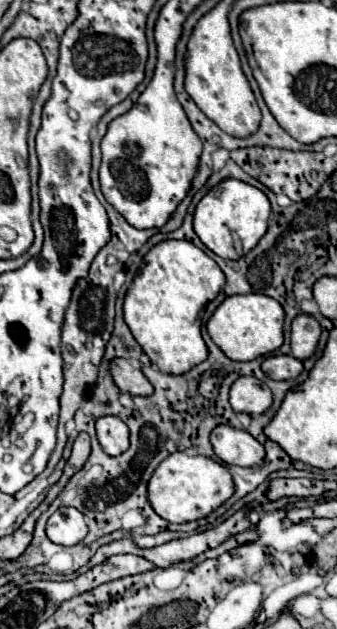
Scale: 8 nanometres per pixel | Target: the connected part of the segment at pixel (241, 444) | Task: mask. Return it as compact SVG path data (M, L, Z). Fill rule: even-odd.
M216 426L212 430L210 442L216 456L226 464L250 468L250 466L260 464L266 456L264 446L256 438L232 426Z

